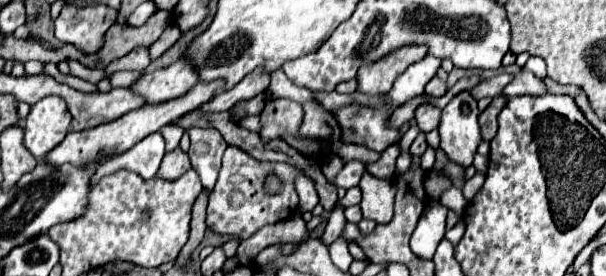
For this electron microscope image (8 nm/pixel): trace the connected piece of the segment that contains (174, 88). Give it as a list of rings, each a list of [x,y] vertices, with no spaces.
[[[180,58],[178,62],[174,62],[162,70],[144,74],[132,86],[132,90],[142,94],[146,98],[146,102],[160,104],[164,100],[172,100],[172,98],[186,94],[192,86],[198,84],[198,80],[200,78],[198,78],[192,62],[188,58]]]

